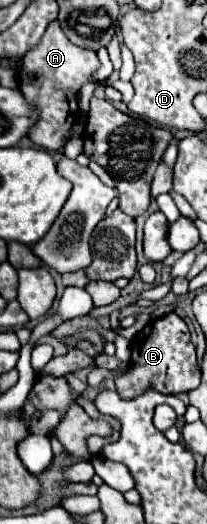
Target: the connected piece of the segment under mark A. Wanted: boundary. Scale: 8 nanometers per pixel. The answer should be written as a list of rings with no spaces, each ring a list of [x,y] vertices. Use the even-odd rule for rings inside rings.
[[[56,20],[46,28],[46,34],[42,36],[40,44],[26,52],[18,80],[26,100],[30,104],[36,104],[40,110],[40,120],[30,130],[30,140],[34,144],[50,152],[64,148],[72,124],[78,122],[78,90],[84,82],[92,82],[92,72],[98,66],[100,62],[96,52],[74,46]]]

